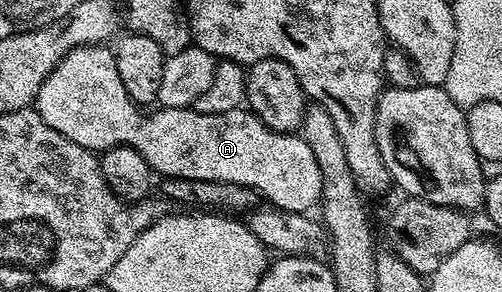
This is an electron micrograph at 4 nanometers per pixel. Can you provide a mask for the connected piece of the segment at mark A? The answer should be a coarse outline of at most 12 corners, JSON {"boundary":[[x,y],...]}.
{"boundary":[[74,47],[44,80],[44,124],[86,150],[132,147],[158,176],[309,211],[302,137],[246,108],[143,112],[114,50]]}

